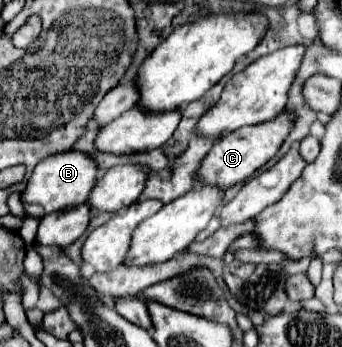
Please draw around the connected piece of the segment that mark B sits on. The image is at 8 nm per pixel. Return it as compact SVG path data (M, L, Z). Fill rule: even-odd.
M70 149L64 153L50 155L36 165L36 169L28 181L28 187L22 193L22 203L26 207L26 215L42 217L42 215L48 215L54 211L62 211L62 209L80 205L88 199L96 181L98 181L98 165L86 153L82 153L78 149Z

